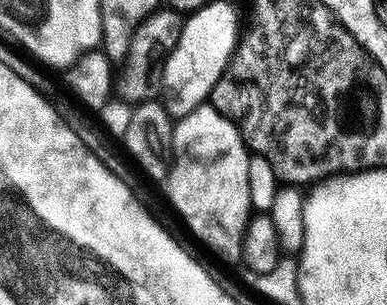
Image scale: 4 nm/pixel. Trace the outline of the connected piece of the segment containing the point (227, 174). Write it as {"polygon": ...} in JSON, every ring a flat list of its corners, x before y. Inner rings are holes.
{"polygon":[[203,103,196,106,188,115,177,118,174,123,174,156,170,167,170,176,164,182,166,193,170,196,170,201,174,204,176,212,182,216,182,221,215,253,218,257,223,257,226,261,241,262,242,259,242,244,244,243,246,224,251,219,252,208,249,201,249,187,248,187,248,165,251,159,251,152,247,149,245,143,242,141,242,134,239,126,233,121,229,121,227,117,220,111,216,111,214,106,209,103]]}

